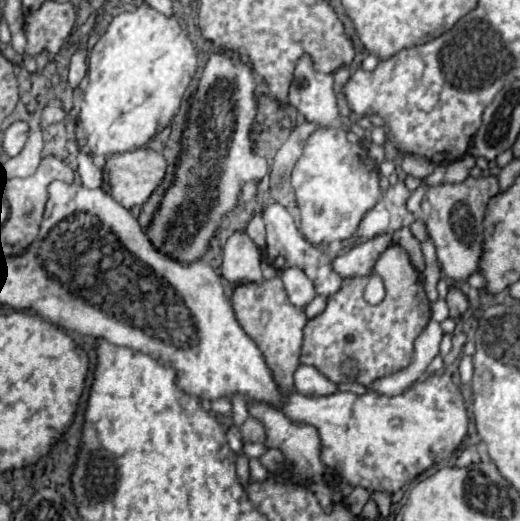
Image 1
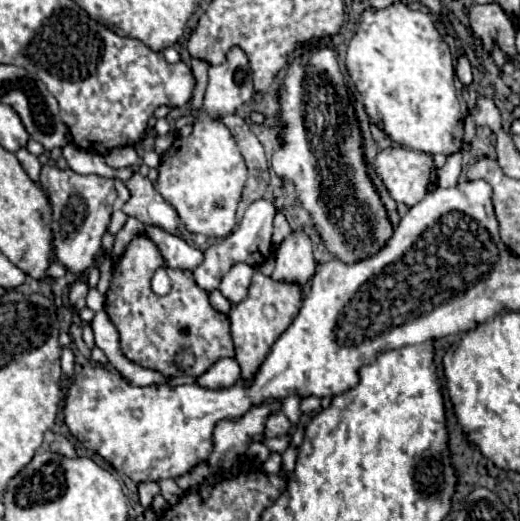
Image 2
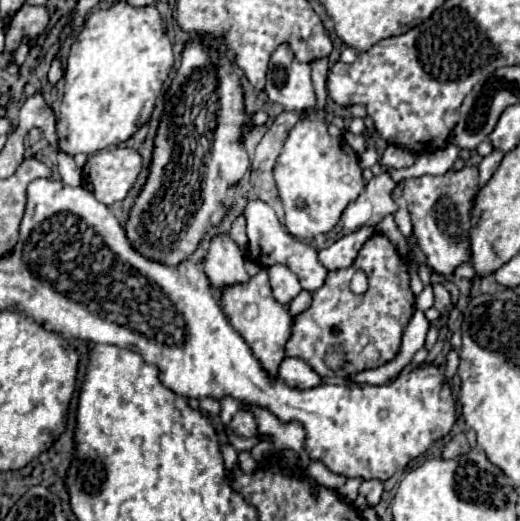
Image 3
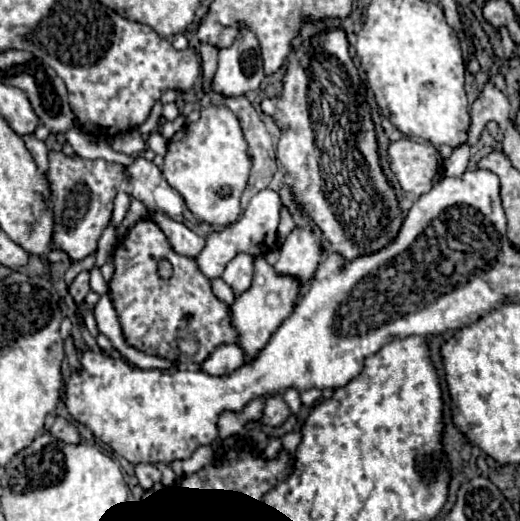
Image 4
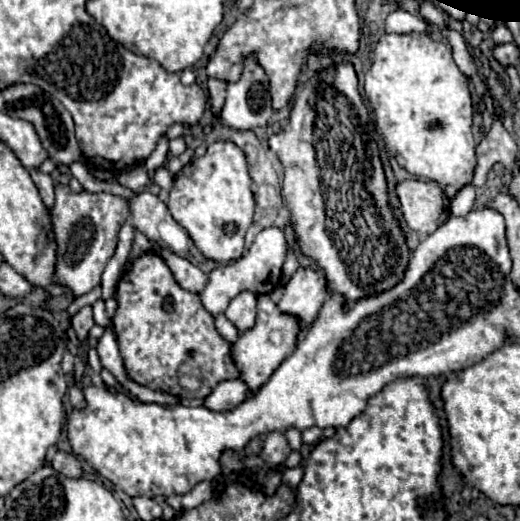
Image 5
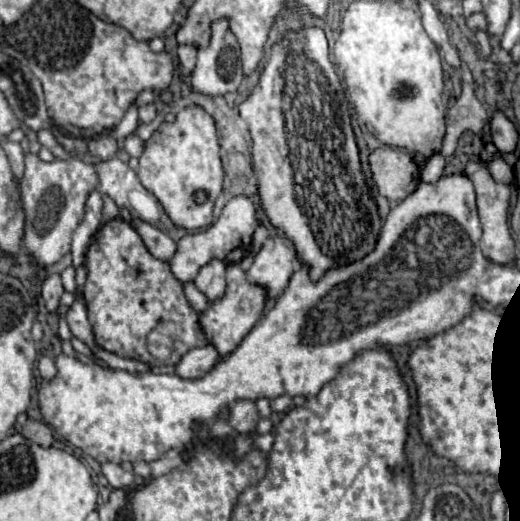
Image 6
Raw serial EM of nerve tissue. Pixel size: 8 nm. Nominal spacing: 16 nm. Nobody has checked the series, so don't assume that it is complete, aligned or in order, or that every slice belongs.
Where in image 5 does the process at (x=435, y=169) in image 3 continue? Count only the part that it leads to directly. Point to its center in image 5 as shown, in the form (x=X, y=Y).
(x=79, y=171)

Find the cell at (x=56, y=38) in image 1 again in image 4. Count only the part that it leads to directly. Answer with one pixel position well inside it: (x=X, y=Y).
(x=500, y=13)

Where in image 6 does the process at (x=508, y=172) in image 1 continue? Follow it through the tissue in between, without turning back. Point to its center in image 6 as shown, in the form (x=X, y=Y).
(x=15, y=155)

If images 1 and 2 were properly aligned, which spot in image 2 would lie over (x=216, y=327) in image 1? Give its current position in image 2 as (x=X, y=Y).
(x=318, y=323)

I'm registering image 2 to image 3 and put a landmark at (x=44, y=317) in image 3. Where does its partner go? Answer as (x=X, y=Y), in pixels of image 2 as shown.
(x=475, y=317)

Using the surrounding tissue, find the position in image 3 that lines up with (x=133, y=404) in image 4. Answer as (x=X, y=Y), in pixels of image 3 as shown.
(x=387, y=419)

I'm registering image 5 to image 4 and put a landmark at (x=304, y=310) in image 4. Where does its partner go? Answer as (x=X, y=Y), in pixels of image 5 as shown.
(x=307, y=348)

